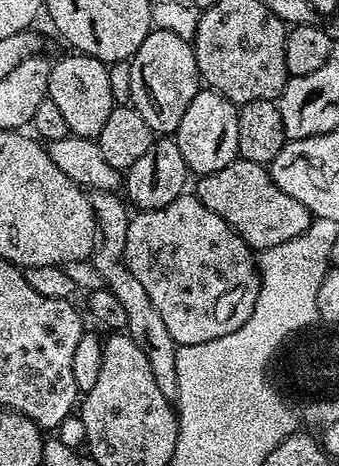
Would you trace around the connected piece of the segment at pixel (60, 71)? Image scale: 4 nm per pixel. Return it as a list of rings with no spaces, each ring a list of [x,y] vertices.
[[[69,54],[63,60],[54,60],[50,65],[48,78],[48,99],[56,102],[64,122],[68,122],[71,136],[89,136],[97,138],[108,122],[108,114],[116,107],[112,98],[112,86],[108,82],[109,67],[101,60],[81,54]]]

